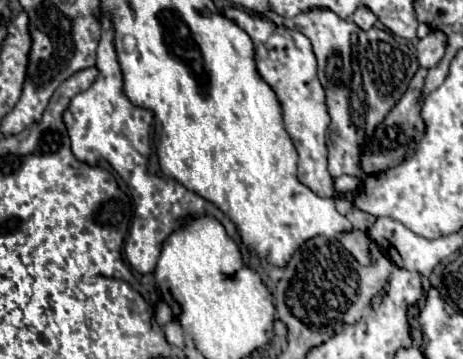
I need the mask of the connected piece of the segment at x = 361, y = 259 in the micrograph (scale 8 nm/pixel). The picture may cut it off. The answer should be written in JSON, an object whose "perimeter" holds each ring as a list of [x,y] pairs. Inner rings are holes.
{"perimeter":[[[353,230],[347,234],[341,234],[341,244],[353,254],[353,258],[361,264],[361,266],[369,266],[371,260],[367,256],[367,234],[361,230]]]}

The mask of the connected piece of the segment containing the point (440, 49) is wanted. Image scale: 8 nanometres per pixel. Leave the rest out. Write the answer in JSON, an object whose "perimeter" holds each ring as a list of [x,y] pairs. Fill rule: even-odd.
{"perimeter":[[[431,30],[425,38],[419,40],[417,44],[417,58],[419,58],[419,64],[423,68],[431,68],[435,66],[443,54],[445,54],[445,46],[447,46],[447,36],[439,30]]]}

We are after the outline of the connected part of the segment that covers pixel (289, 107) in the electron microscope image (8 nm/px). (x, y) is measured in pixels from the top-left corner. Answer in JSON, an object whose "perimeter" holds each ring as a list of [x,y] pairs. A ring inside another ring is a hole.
{"perimeter":[[[223,8],[221,12],[227,20],[235,22],[239,28],[243,28],[255,46],[255,60],[257,70],[261,78],[271,86],[271,90],[277,94],[279,104],[283,108],[283,124],[287,134],[291,136],[297,152],[297,178],[301,184],[309,186],[319,196],[331,196],[333,194],[333,178],[327,172],[327,128],[331,118],[327,116],[327,102],[323,86],[317,78],[317,60],[311,48],[311,42],[307,36],[303,36],[299,30],[291,30],[287,26],[277,26],[271,20],[247,12],[243,8]]]}

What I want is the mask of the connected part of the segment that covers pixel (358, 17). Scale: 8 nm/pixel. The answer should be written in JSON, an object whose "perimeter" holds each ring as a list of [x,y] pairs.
{"perimeter":[[[359,6],[355,12],[353,12],[353,16],[351,16],[351,20],[359,26],[359,28],[363,28],[363,30],[369,30],[373,24],[375,24],[375,14],[367,8],[367,6]]]}

